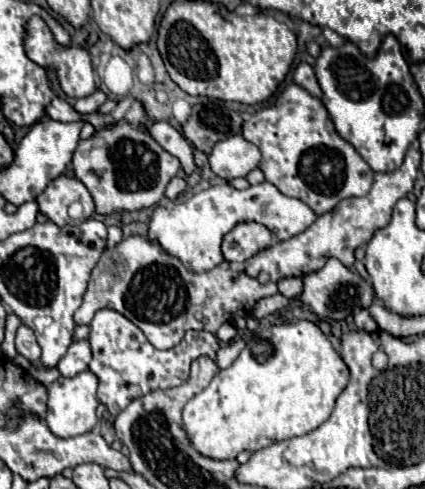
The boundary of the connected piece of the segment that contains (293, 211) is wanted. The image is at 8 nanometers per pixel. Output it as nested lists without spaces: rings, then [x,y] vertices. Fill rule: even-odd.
[[[261,182],[247,190],[237,190],[229,184],[211,186],[191,200],[175,204],[173,208],[155,208],[149,222],[149,238],[159,240],[161,246],[177,256],[189,270],[205,272],[219,266],[225,258],[221,256],[221,240],[239,222],[259,222],[267,226],[277,240],[289,240],[291,236],[307,230],[315,222],[315,212],[301,200],[281,194],[273,184]]]

